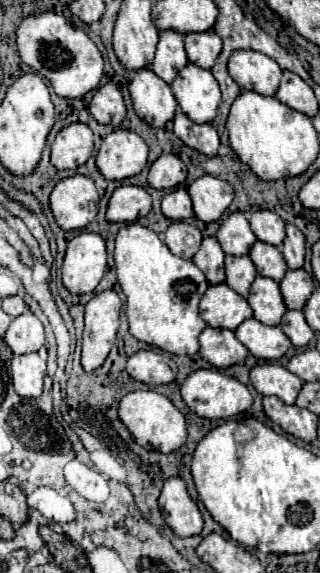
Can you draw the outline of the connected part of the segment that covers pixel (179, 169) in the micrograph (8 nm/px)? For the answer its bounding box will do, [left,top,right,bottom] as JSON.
[149,154,187,190]

